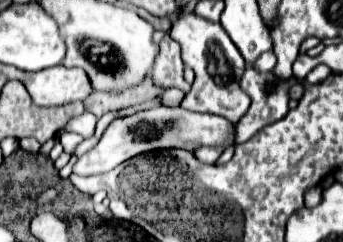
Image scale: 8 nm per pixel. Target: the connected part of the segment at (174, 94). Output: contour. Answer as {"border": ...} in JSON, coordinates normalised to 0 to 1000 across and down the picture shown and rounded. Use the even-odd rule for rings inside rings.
{"border":[[[490,364],[484,380],[472,380],[472,430],[484,438],[519,438],[531,405],[536,405],[536,380],[519,364]]]}

